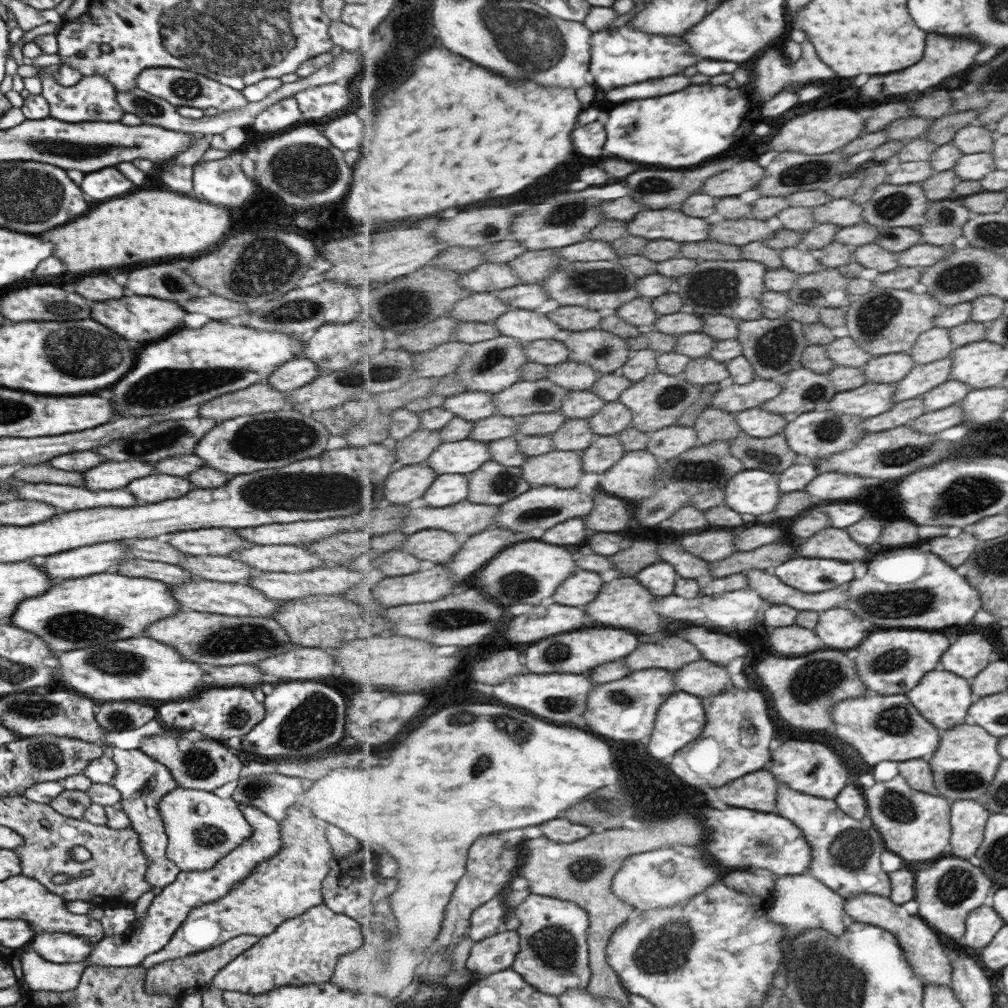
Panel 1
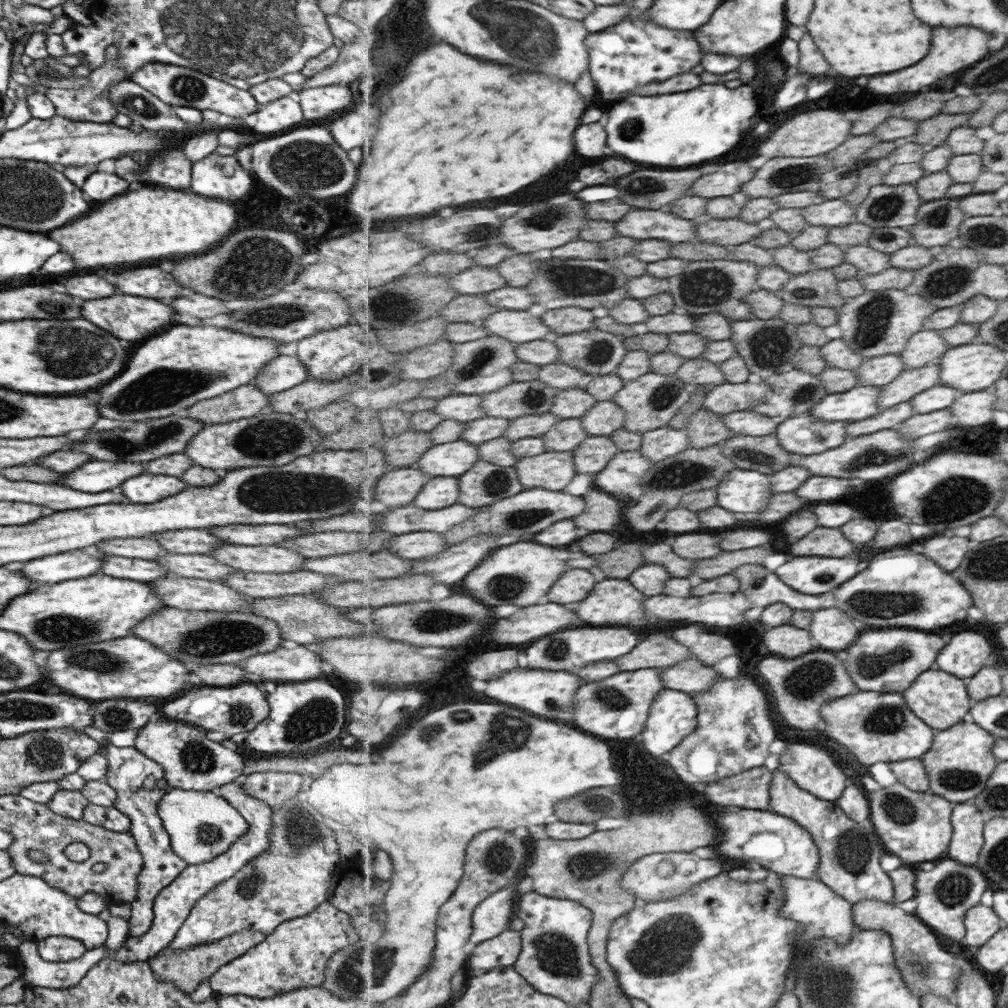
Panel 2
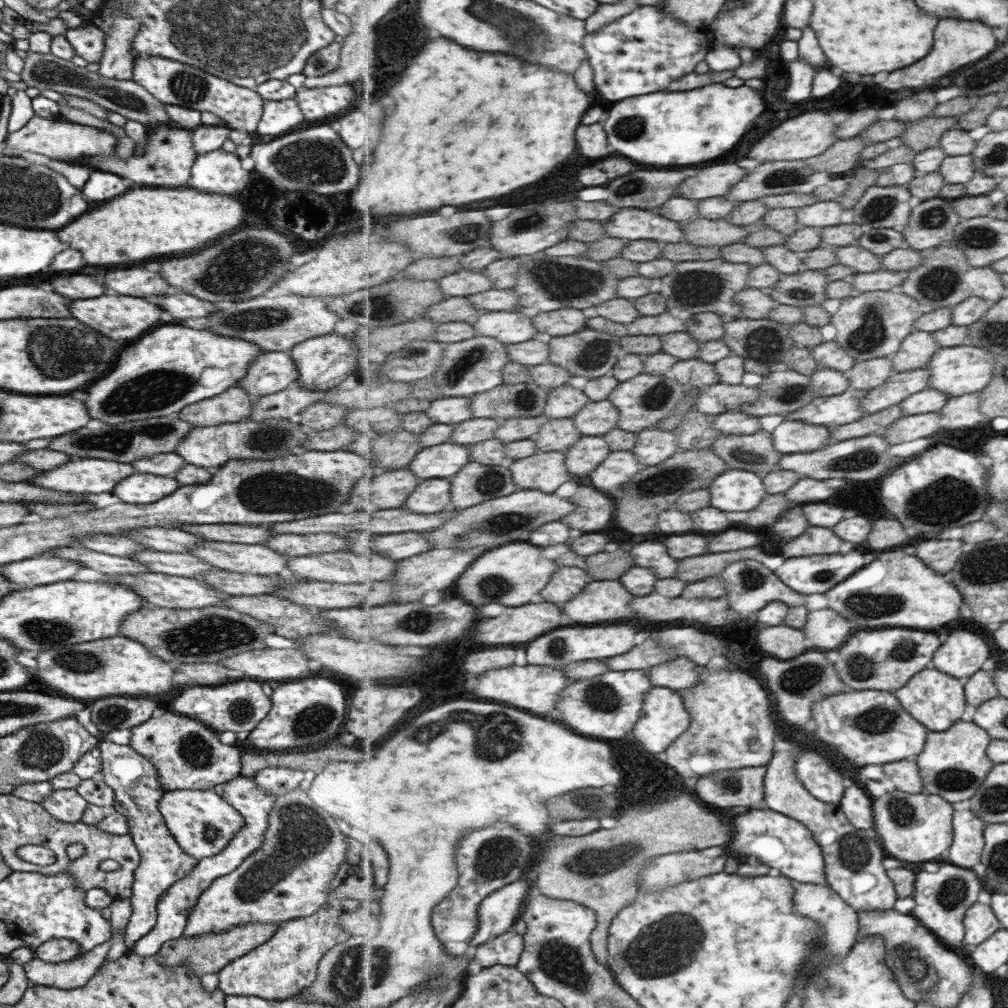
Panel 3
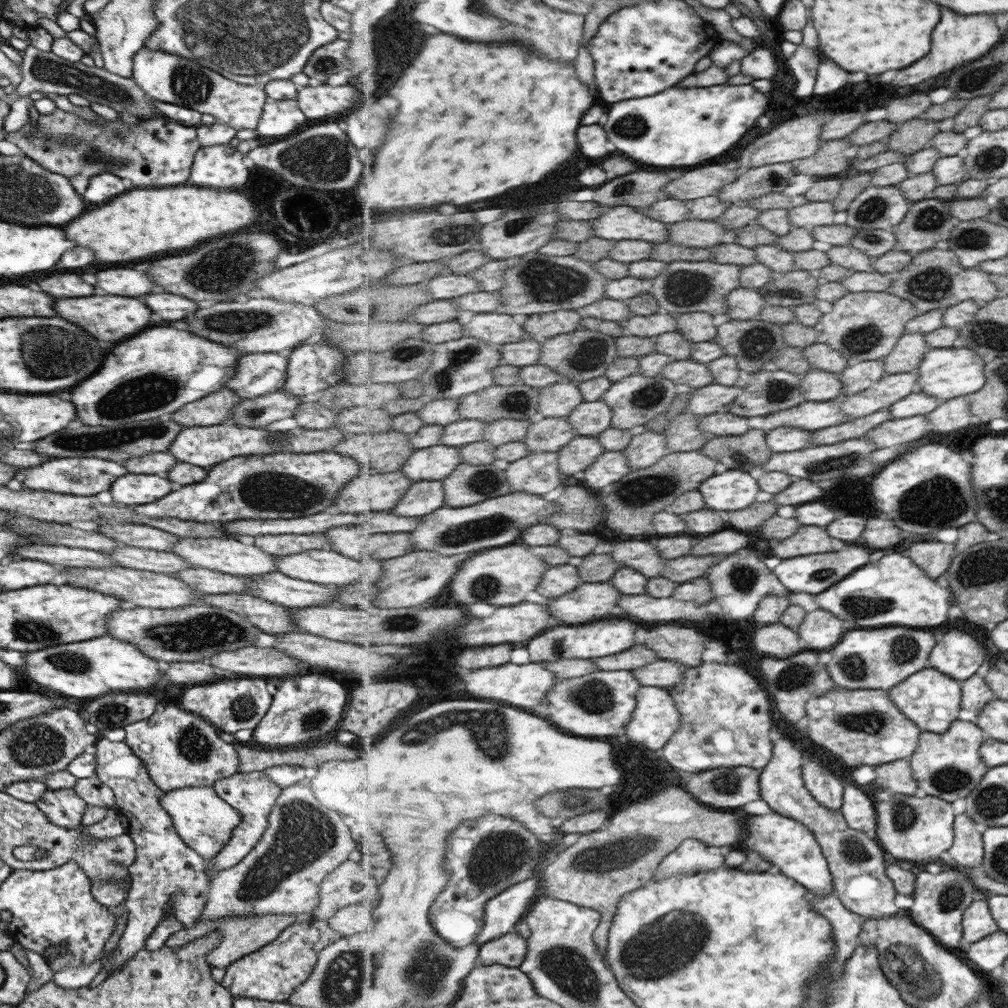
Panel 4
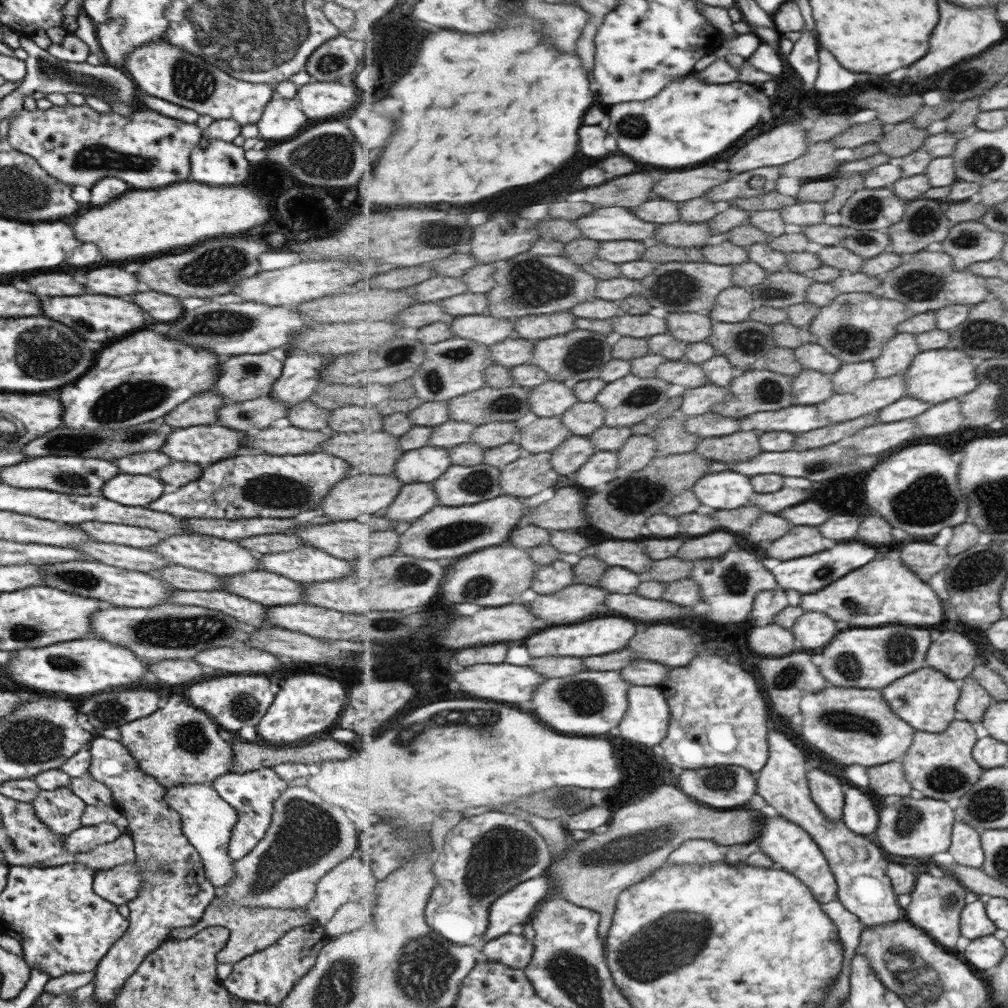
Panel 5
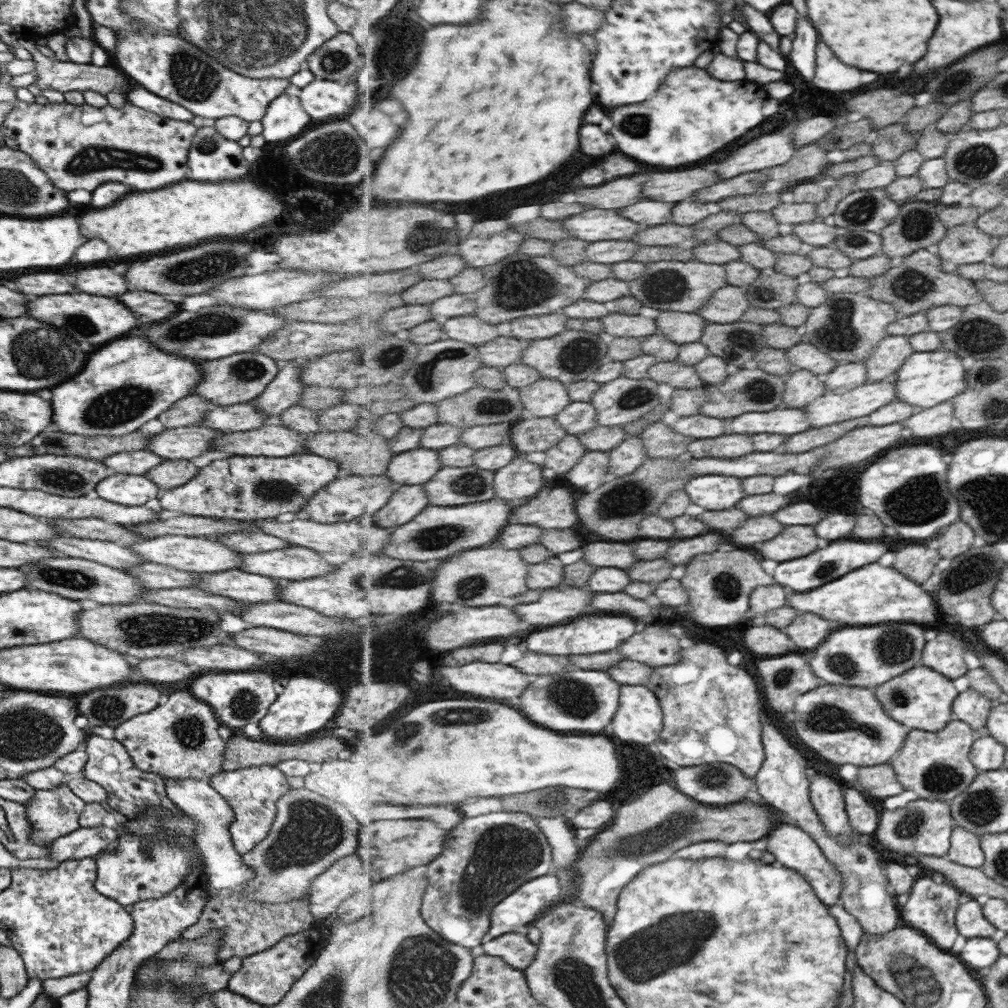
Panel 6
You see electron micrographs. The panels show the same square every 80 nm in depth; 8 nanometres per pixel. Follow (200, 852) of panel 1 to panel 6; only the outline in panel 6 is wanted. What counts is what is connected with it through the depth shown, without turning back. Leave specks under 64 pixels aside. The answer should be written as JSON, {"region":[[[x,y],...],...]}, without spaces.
{"region":[[[164,780],[164,792],[169,802],[178,809],[187,813],[195,822],[197,829],[193,833],[193,842],[200,848],[202,854],[202,873],[205,876],[208,886],[212,891],[228,889],[240,890],[245,887],[248,880],[256,875],[251,867],[242,861],[240,855],[231,842],[229,824],[233,820],[232,810],[227,802],[215,792],[207,780]]]}

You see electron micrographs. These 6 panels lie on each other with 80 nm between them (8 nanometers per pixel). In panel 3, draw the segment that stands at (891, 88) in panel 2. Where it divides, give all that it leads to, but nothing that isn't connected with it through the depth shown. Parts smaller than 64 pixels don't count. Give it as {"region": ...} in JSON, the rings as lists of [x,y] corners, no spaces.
{"region":[[[948,16],[946,19],[940,19],[939,28],[935,30],[935,52],[931,52],[931,56],[927,56],[927,60],[919,60],[919,64],[913,64],[911,68],[891,72],[889,78],[881,84],[881,88],[899,90],[899,88],[927,86],[931,80],[937,80],[951,70],[957,70],[962,66],[983,60],[999,45],[997,36],[993,34],[992,26],[987,26],[978,20],[954,19]]]}

